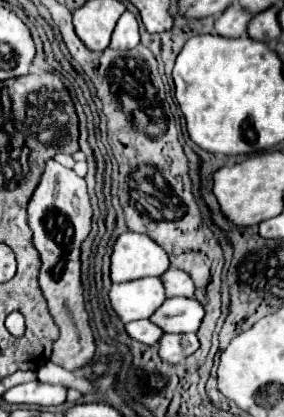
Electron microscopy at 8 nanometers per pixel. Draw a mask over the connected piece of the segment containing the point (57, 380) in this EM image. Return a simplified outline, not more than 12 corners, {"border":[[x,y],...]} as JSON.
{"border":[[52,361],[38,367],[38,381],[93,393],[92,383]]}

